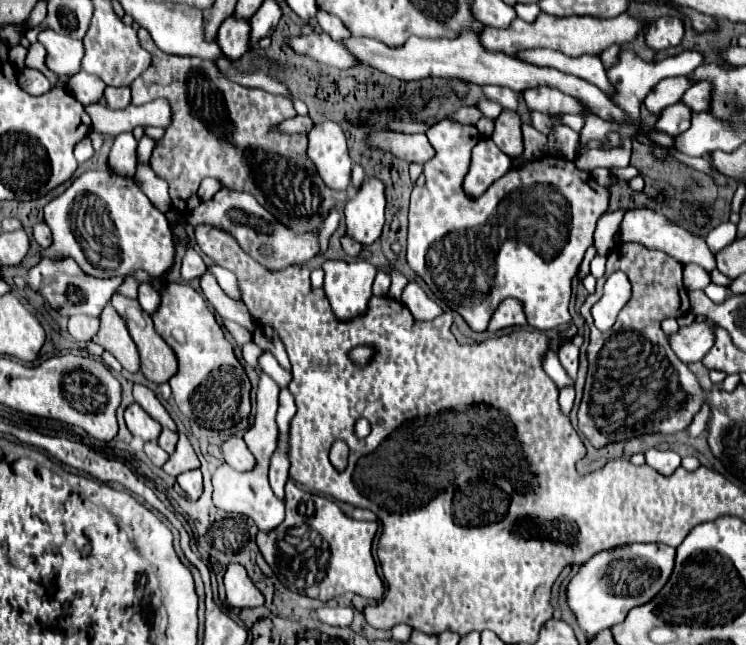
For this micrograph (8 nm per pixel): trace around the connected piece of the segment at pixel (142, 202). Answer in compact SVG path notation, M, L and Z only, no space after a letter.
M86 171L56 199L44 207L44 223L52 229L52 245L42 251L44 257L72 257L84 273L94 277L116 277L136 269L144 269L152 277L160 277L174 263L174 245L164 213L160 213L132 177L120 177L112 171Z

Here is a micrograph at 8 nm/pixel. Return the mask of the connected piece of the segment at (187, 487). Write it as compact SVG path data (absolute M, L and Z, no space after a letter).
M200 469L196 471L186 471L182 475L176 477L178 479L178 485L192 497L192 499L198 499L202 495L202 473Z

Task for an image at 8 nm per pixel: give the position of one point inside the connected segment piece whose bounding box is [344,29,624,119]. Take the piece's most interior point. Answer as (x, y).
(463, 57)

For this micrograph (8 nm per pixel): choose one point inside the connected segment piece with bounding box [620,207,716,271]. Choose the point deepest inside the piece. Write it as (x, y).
(651, 228)

